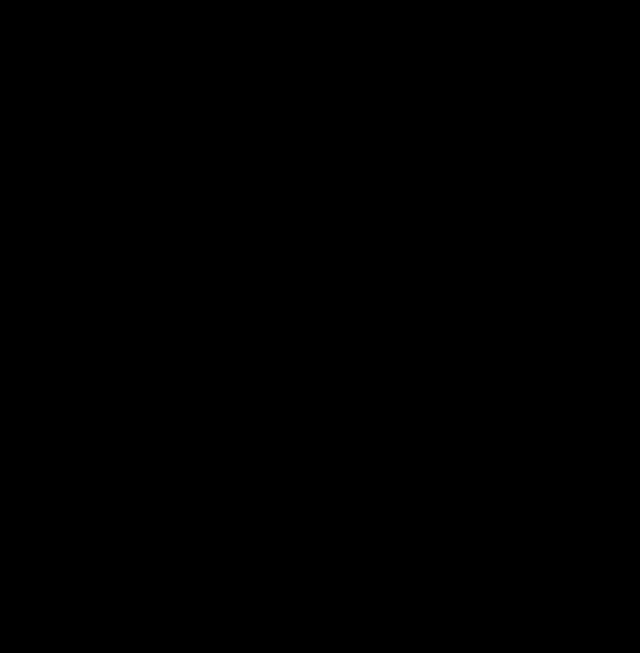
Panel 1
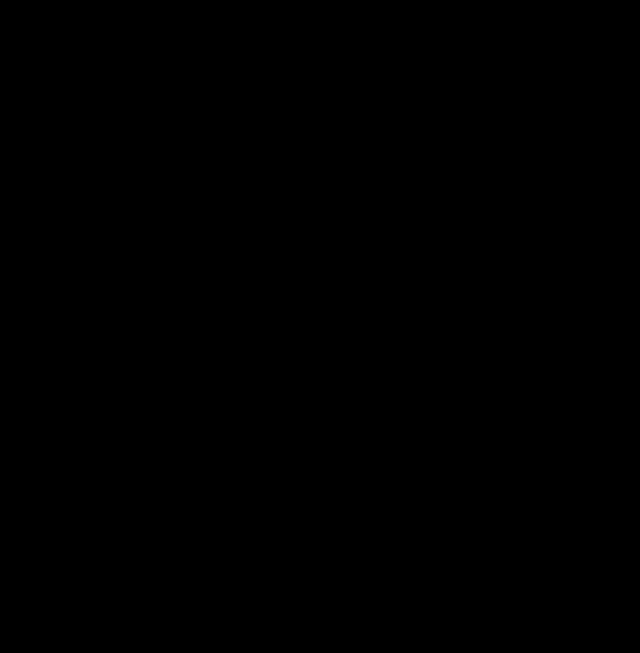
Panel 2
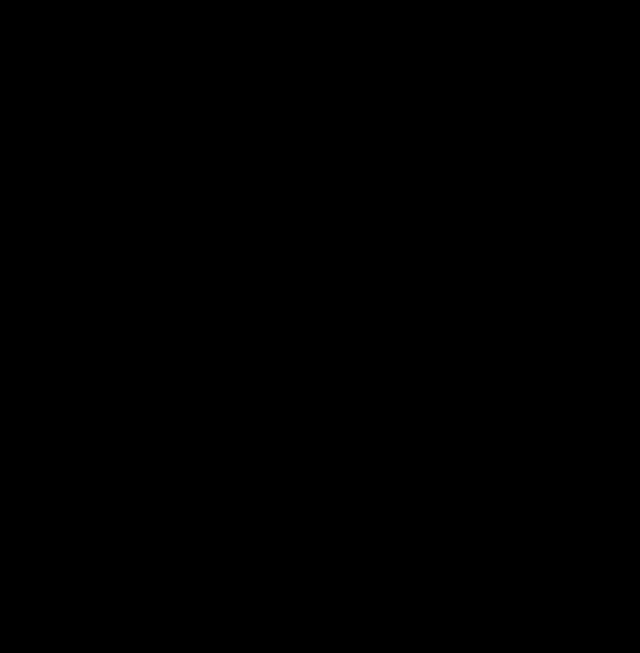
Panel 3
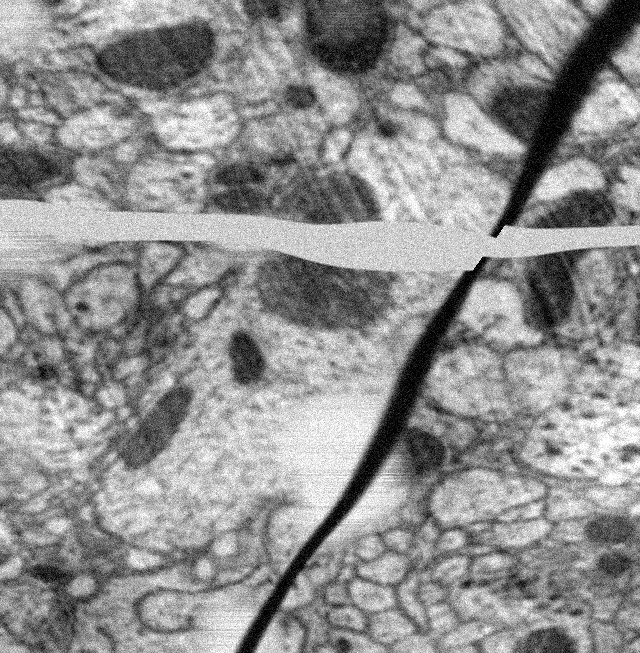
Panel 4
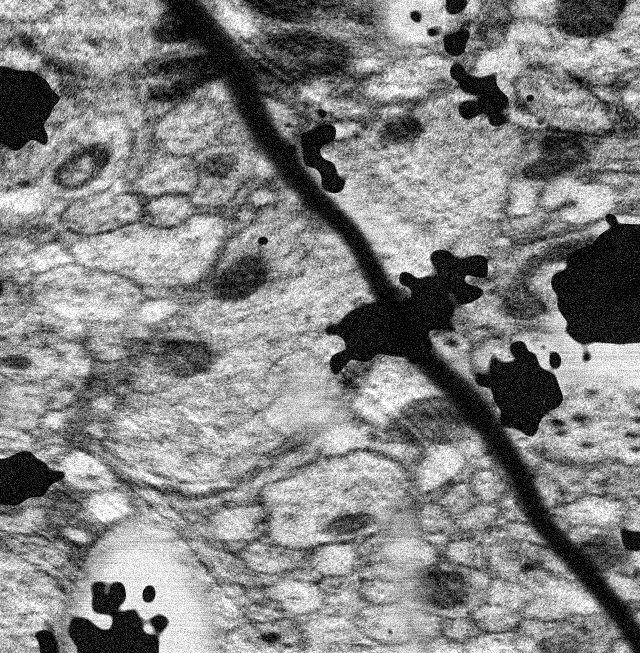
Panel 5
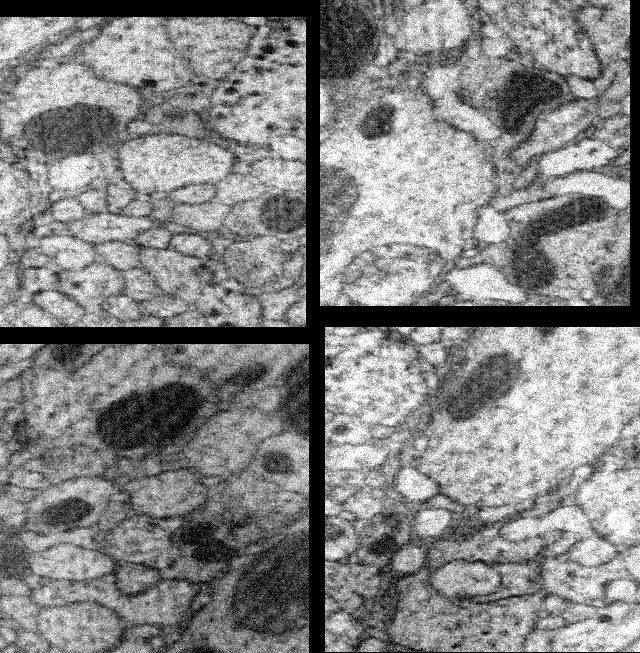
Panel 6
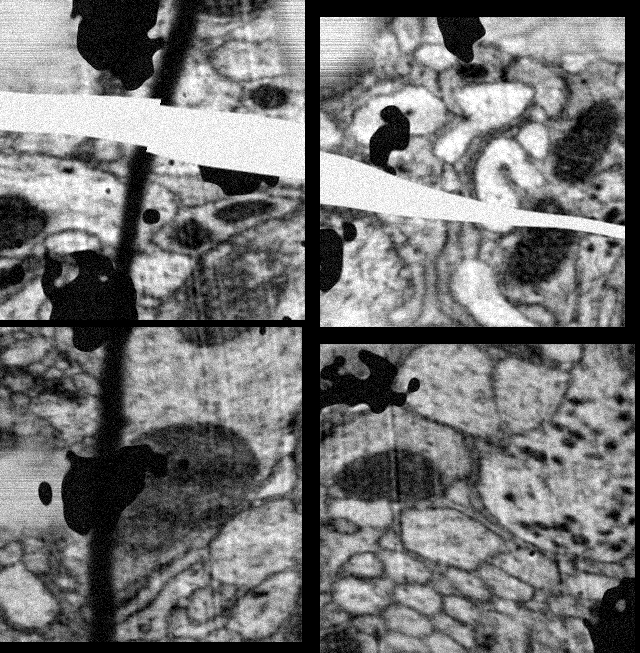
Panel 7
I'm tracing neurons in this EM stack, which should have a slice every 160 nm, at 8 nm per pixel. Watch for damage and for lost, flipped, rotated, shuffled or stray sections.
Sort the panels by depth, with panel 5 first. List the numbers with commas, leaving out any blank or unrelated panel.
5, 6, 4, 7

